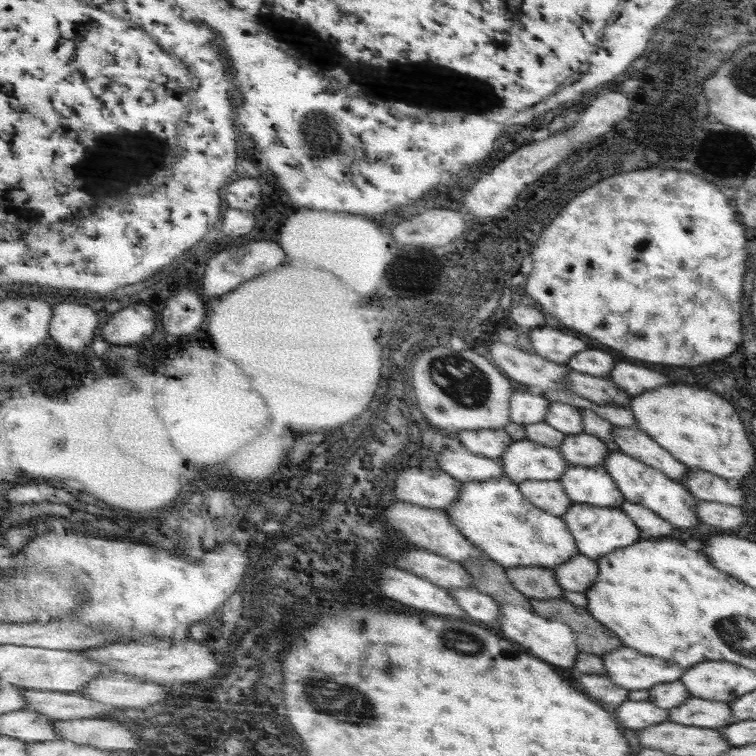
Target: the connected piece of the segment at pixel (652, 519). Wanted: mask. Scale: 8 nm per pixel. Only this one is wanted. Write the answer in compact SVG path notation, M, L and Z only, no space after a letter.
M623 500L621 506L617 506L617 508L623 510L623 514L627 514L627 518L631 518L633 526L635 526L639 532L649 534L649 540L653 540L653 538L663 538L663 536L669 536L669 534L671 534L671 524L665 522L663 518L659 518L655 512L651 512L649 508L641 506L641 504Z

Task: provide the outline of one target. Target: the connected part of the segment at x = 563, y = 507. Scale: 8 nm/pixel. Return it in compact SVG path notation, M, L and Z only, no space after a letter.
M527 480L527 482L519 482L517 490L527 502L531 502L531 506L535 506L547 514L553 514L557 518L567 514L569 506L571 506L571 500L567 500L563 496L559 482Z

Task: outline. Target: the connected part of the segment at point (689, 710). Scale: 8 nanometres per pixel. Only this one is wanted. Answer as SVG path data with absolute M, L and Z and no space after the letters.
M689 696L679 706L667 710L667 716L669 716L667 722L679 726L697 726L697 728L723 728L735 722L735 718L727 710L727 704L695 696Z

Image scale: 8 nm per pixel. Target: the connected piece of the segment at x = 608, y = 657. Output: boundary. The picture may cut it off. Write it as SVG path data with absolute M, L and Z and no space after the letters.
M619 646L599 658L605 668L603 676L625 690L649 690L655 684L679 680L683 674L679 666L639 654L627 646Z

